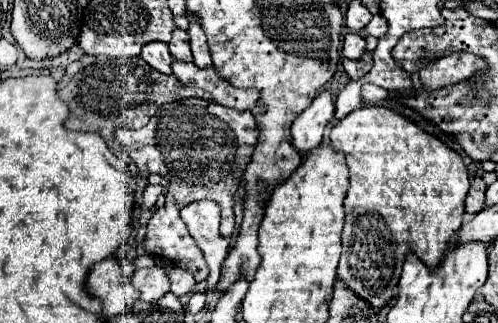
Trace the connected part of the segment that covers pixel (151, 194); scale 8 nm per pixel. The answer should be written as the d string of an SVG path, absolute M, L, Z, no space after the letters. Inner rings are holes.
M148 186L148 188L144 190L144 194L142 194L142 204L140 204L140 208L142 208L142 210L152 210L152 208L154 208L154 202L156 202L156 198L158 198L160 192L162 192L160 186Z

